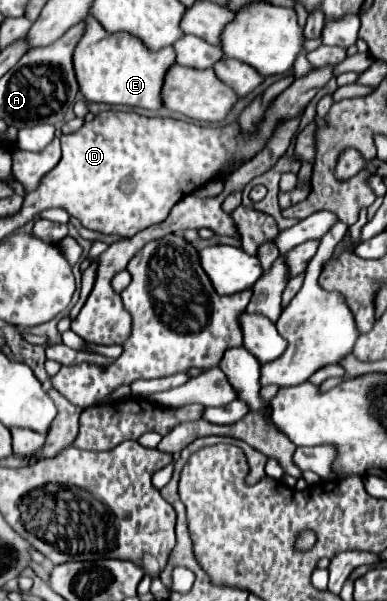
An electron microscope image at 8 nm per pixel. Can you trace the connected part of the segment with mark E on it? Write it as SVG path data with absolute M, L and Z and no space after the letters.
M84 18L86 28L76 44L72 64L76 70L76 80L80 84L80 92L88 102L104 102L104 104L124 104L138 106L146 110L158 110L162 78L166 70L176 62L172 46L160 48L152 52L146 48L140 38L134 38L126 32L106 32L96 18Z

